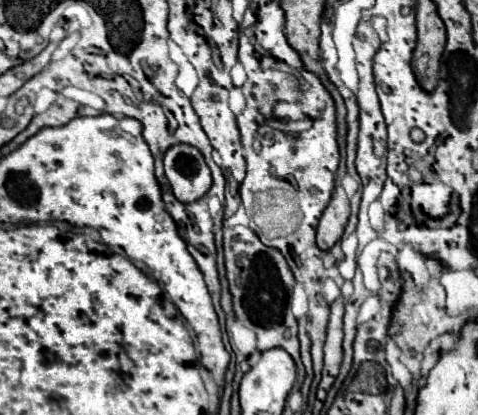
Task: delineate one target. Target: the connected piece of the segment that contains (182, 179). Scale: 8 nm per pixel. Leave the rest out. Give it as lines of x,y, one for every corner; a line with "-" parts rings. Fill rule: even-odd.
173,145
165,153
165,177
173,195
183,203
201,199
211,187
211,171
203,155
191,145

